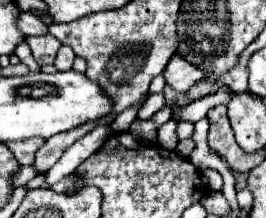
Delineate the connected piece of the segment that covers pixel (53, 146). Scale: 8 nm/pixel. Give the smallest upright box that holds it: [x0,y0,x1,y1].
[33,124,97,174]

